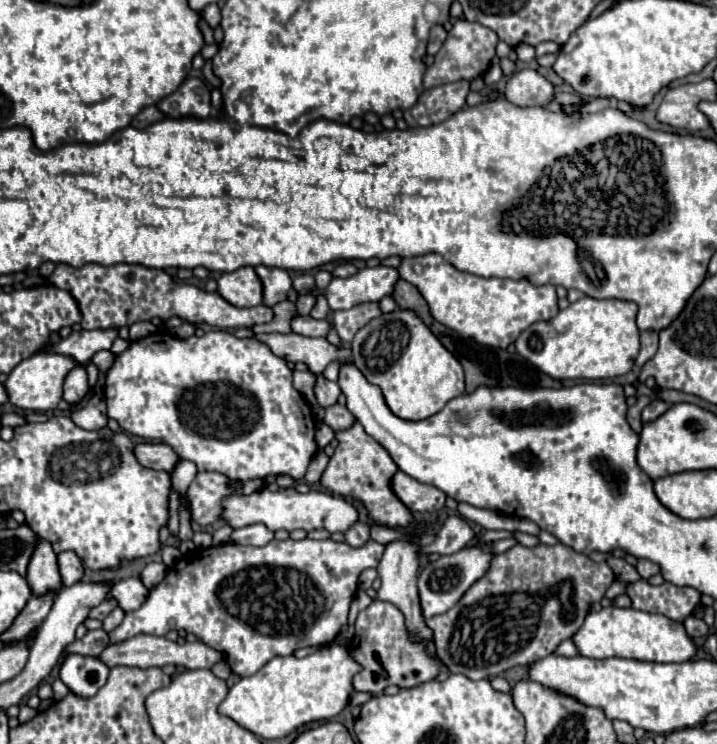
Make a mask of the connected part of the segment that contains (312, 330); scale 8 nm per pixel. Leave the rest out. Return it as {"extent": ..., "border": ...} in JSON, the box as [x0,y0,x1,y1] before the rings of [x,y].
{"extent":[291,317,331,337],"border":[[[293,317],[291,321],[291,329],[299,335],[305,335],[305,337],[327,337],[327,333],[331,331],[331,321],[329,319],[313,319],[313,317]]]}

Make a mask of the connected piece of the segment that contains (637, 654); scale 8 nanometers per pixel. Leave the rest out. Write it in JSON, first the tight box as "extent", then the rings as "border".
{"extent":[573,607,697,663],"border":[[[605,607],[601,611],[591,611],[583,627],[573,637],[573,641],[579,647],[579,653],[591,659],[627,657],[639,661],[673,663],[673,661],[689,661],[697,655],[697,647],[693,639],[687,635],[683,623],[675,623],[665,615],[645,613],[637,609],[621,609],[621,607]]]}

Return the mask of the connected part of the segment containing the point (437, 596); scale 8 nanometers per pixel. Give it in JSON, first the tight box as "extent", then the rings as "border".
{"extent":[419,543,495,619],"border":[[[485,543],[483,547],[473,545],[473,547],[463,547],[461,551],[453,555],[443,555],[437,561],[429,563],[421,573],[419,573],[419,597],[421,597],[421,607],[425,619],[431,619],[433,615],[449,611],[461,597],[463,593],[487,573],[487,567],[495,553],[491,551],[491,545]]]}

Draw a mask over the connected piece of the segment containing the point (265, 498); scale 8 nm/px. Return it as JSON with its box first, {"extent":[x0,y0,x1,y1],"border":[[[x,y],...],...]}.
{"extent":[221,489,357,533],"border":[[[279,489],[279,491],[255,491],[251,495],[227,495],[223,497],[223,515],[221,519],[229,523],[233,529],[241,529],[245,525],[253,523],[263,523],[271,531],[293,531],[293,529],[303,529],[303,531],[313,531],[313,529],[327,529],[329,533],[335,531],[347,531],[355,521],[357,521],[357,511],[353,505],[349,505],[345,499],[323,493],[323,491],[309,491],[309,493],[299,493],[297,489]]]}

